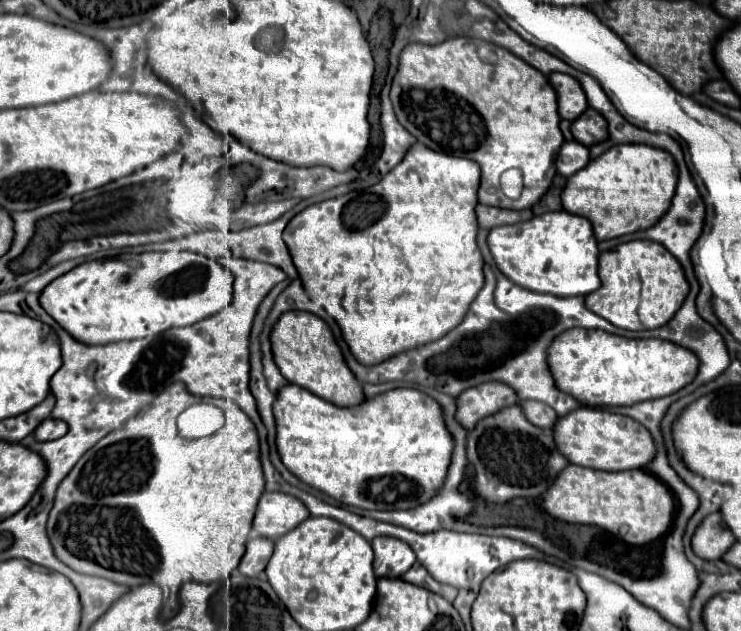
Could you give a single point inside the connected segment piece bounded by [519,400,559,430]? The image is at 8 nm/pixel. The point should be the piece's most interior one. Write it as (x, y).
(539, 414)

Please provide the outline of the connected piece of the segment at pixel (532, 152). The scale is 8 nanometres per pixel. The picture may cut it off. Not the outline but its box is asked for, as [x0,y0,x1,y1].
[391,38,563,210]

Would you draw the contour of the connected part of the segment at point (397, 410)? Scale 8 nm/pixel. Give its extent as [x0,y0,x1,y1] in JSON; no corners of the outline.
[273,384,455,510]

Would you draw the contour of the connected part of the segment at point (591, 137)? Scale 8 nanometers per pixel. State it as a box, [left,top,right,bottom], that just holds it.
[571,108,607,146]

